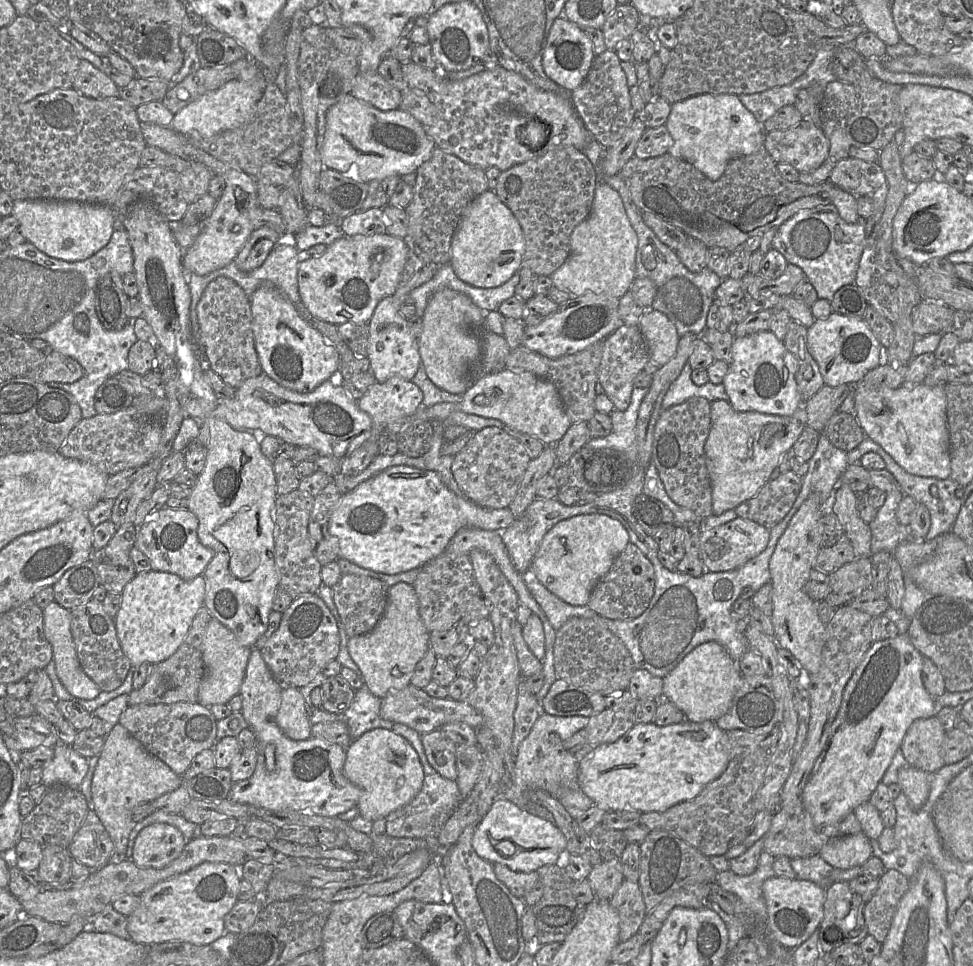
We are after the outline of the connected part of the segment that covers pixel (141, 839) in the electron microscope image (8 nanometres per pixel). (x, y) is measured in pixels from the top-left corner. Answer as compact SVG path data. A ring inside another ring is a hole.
M151 824L136 837L130 859L141 868L163 868L181 854L187 842L178 828Z

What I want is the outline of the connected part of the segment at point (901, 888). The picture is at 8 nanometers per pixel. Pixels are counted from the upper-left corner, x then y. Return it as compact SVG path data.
M895 869L886 870L879 877L874 896L863 908L867 931L882 943L890 930L898 904L907 892L910 880Z

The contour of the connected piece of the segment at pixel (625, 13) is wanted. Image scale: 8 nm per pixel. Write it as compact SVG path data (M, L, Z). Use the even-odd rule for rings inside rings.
M618 4L601 28L606 49L615 51L618 44L640 26L641 14L632 4Z

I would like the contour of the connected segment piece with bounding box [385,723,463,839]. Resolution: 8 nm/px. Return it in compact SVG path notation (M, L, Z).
M394 723L392 731L404 737L417 752L423 767L424 780L421 790L411 802L385 817L385 834L394 838L437 838L445 822L463 800L457 782L442 777L429 764L421 742L421 734L401 723Z

